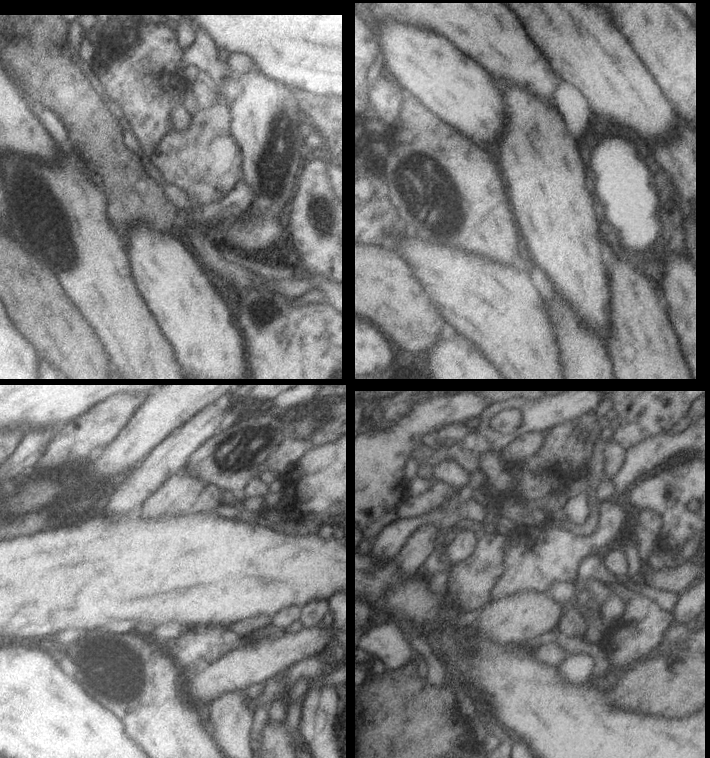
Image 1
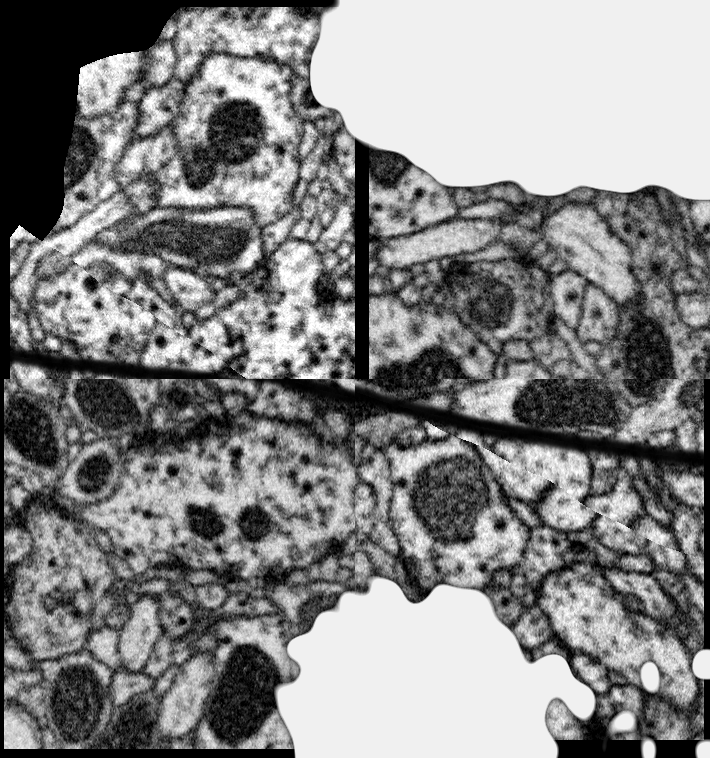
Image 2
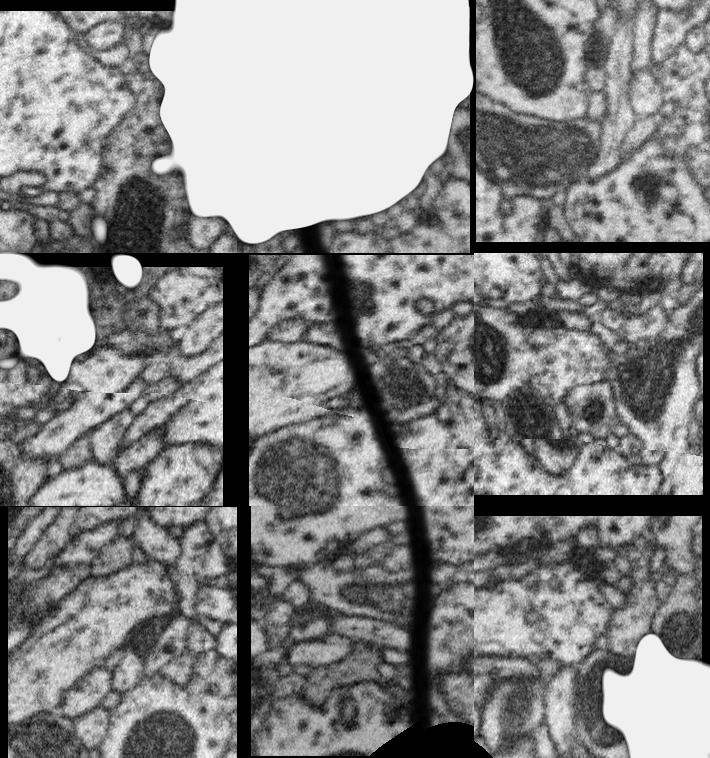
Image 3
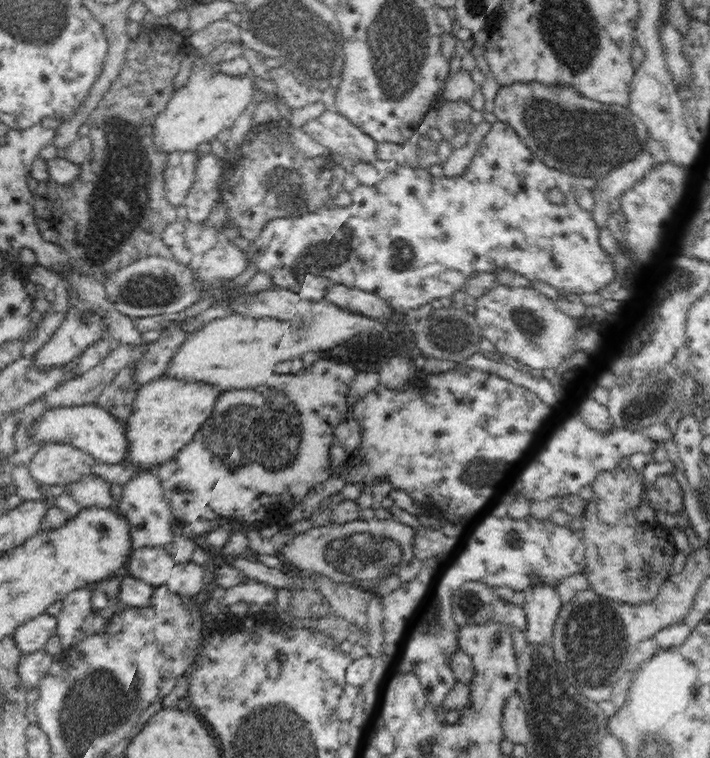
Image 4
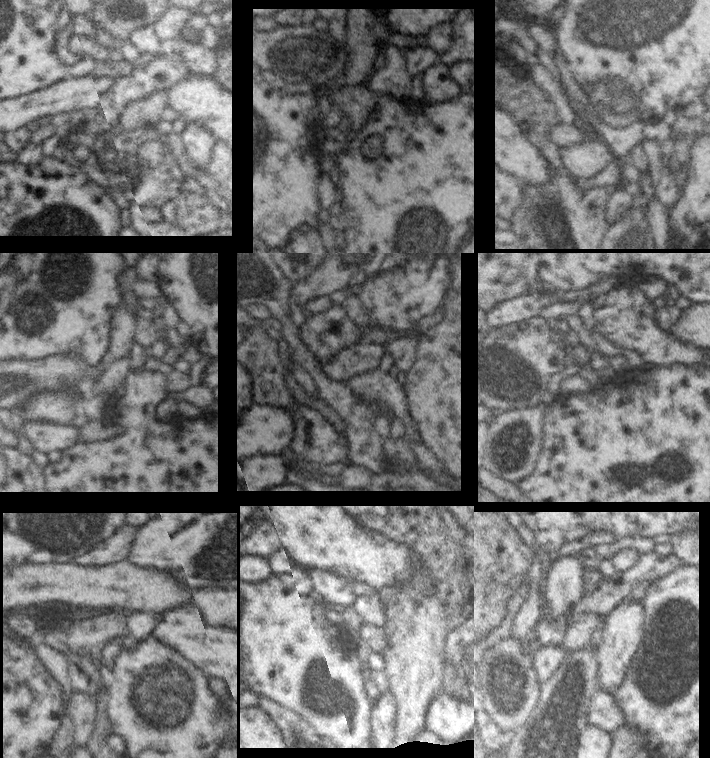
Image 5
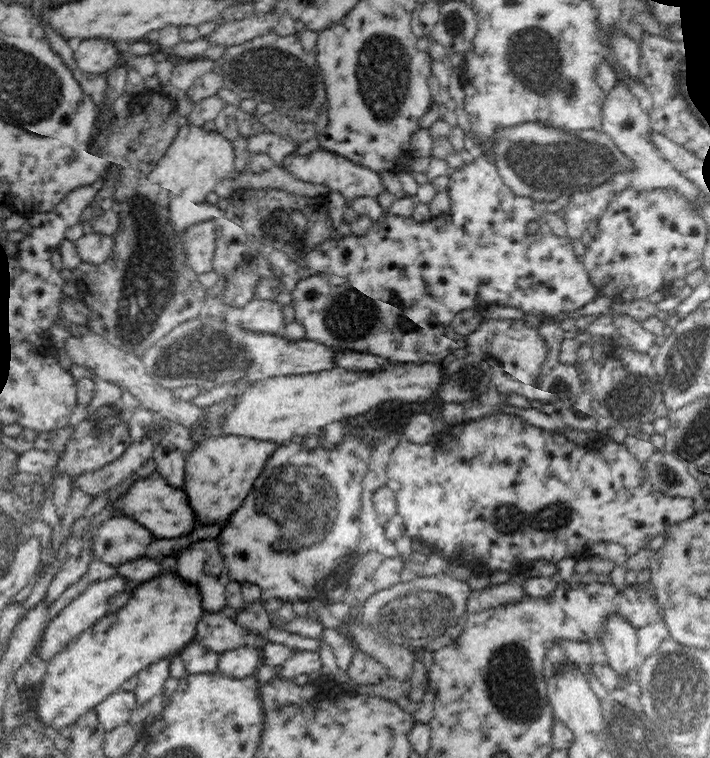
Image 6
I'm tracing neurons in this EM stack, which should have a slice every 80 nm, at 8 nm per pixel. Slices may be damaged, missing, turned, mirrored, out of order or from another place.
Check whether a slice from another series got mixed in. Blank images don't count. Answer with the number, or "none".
1

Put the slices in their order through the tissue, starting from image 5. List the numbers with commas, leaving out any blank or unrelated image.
5, 2, 6, 4, 3

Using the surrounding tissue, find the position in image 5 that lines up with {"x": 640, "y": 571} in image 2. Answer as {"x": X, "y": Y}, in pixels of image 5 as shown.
{"x": 357, "y": 483}

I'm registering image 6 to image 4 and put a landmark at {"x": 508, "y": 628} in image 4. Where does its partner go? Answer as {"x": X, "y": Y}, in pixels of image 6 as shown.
{"x": 590, "y": 686}

